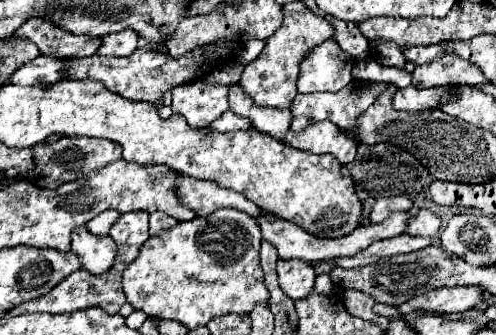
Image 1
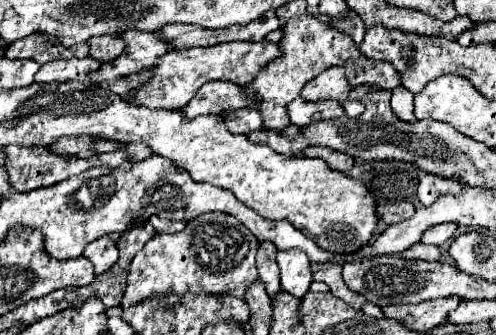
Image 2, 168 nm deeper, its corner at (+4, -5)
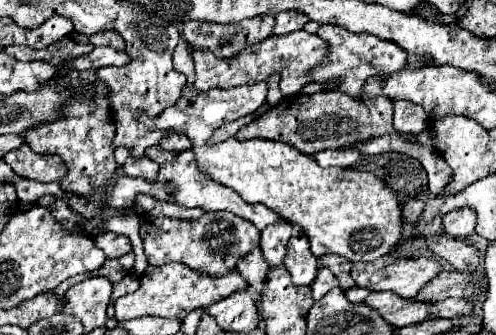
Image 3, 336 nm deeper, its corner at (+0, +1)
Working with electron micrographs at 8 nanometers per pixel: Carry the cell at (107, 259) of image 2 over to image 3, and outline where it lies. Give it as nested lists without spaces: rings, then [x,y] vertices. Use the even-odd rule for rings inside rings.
[[[113,232],[99,234],[95,244],[105,252],[107,258],[121,258],[121,256],[125,256],[125,254],[129,254],[133,250],[133,246],[131,246],[127,236],[113,234]]]

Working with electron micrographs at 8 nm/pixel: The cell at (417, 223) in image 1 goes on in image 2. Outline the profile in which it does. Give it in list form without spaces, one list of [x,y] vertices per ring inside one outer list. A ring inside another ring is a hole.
[[[437,224],[437,226],[431,226],[429,230],[423,232],[421,236],[421,242],[423,244],[435,244],[435,246],[441,246],[445,242],[449,242],[453,236],[457,236],[457,224]]]

